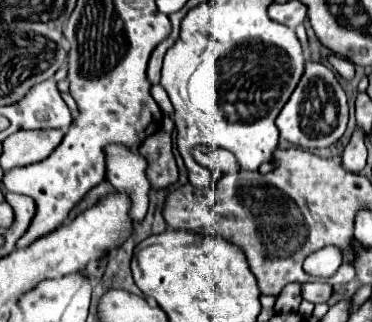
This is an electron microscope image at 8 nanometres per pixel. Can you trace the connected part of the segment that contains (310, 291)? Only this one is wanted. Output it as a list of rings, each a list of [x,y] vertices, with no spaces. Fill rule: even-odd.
[[[314,281],[314,283],[302,283],[302,297],[310,303],[326,303],[332,295],[332,287],[328,283],[322,281]]]

